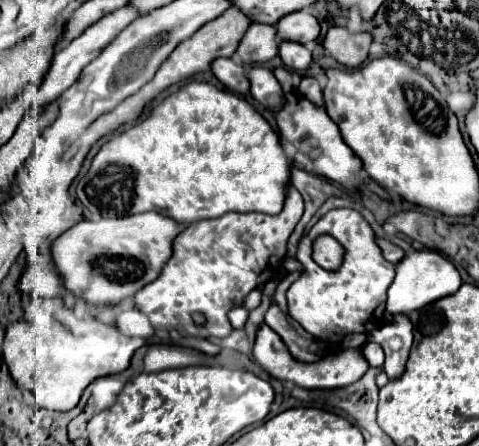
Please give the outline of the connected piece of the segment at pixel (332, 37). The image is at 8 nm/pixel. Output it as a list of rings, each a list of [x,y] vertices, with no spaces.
[[[332,26],[324,36],[324,50],[342,66],[356,68],[368,58],[372,36],[370,34],[348,34],[346,28]]]

